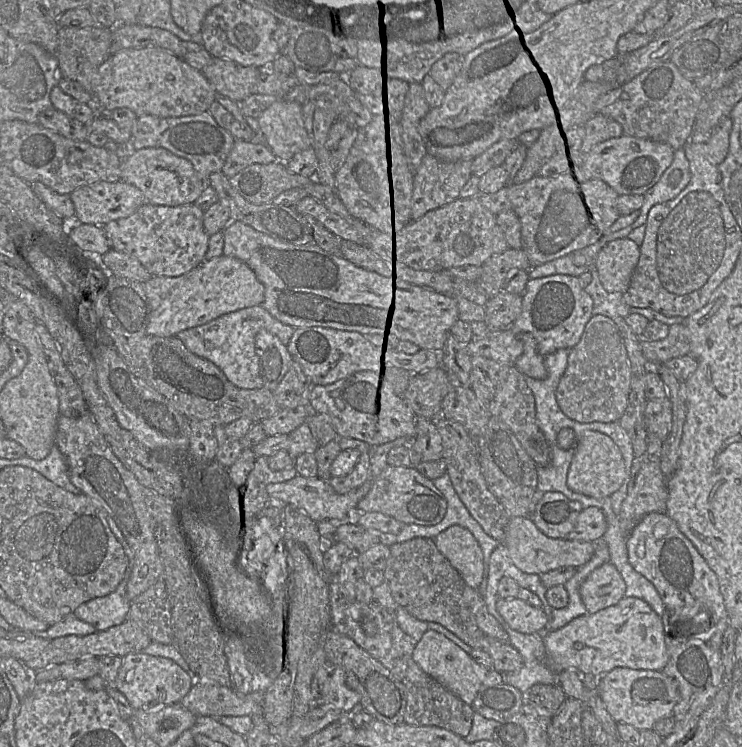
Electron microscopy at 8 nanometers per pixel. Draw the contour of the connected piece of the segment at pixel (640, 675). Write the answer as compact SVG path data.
M616 667L597 681L598 694L616 723L630 724L639 731L653 730L654 724L663 718L673 716L673 708L679 699L677 683L662 671L634 670L626 667Z

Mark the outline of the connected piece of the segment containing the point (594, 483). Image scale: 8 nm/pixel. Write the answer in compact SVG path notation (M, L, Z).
M588 430L584 432L576 444L568 476L568 487L578 493L593 497L609 497L623 484L626 476L625 462L619 447L606 434Z

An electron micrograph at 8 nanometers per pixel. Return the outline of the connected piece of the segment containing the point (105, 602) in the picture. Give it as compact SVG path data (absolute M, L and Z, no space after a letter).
M128 568L116 590L81 604L73 611L73 615L91 624L96 631L107 630L123 623L131 606L131 600L126 592L127 581Z

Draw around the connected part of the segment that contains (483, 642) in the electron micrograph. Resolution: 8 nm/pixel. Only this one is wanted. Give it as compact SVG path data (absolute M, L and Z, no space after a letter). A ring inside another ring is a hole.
M416 537L405 542L394 543L389 546L389 549L390 555L384 571L385 581L394 601L399 606L421 621L435 622L442 625L473 649L485 651L490 640L496 640L487 637L476 623L476 613L485 605L483 596L478 593L477 589L469 587L463 581L459 573L437 549L434 539Z

